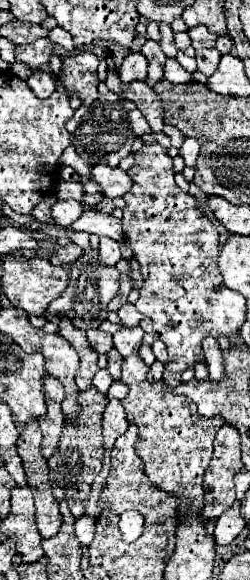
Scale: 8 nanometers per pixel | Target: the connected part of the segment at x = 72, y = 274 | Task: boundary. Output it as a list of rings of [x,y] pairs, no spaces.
[[[86,250],[68,270],[68,290],[64,290],[52,304],[48,306],[50,314],[66,314],[76,328],[88,330],[98,328],[108,314],[108,304],[118,292],[118,272],[100,262],[98,250]]]

